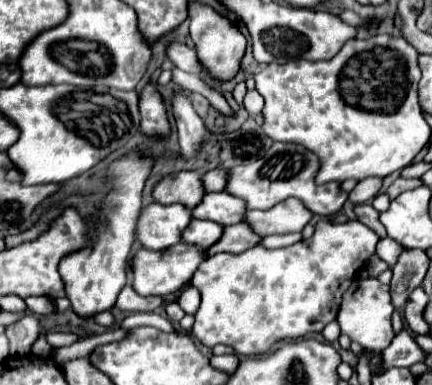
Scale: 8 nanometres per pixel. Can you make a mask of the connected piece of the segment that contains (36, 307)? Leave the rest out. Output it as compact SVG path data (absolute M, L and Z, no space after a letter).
M33 296L33 298L27 298L25 302L33 314L51 314L55 310L53 302L49 298L43 298L43 296Z

